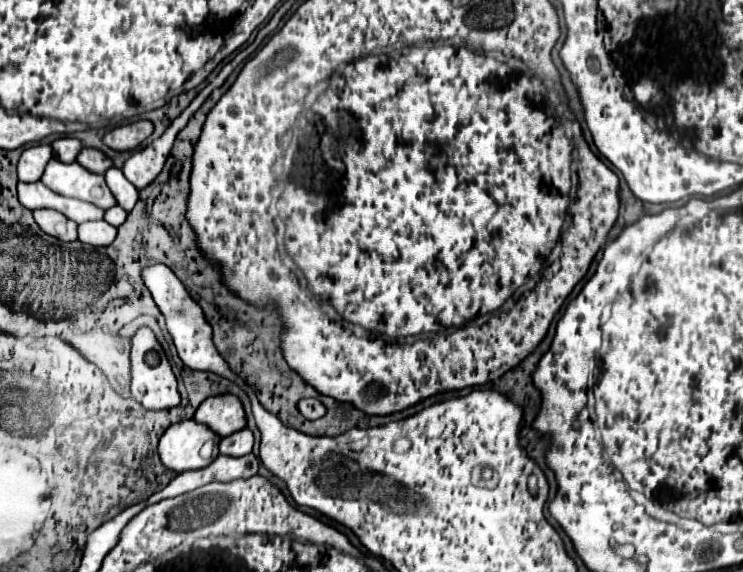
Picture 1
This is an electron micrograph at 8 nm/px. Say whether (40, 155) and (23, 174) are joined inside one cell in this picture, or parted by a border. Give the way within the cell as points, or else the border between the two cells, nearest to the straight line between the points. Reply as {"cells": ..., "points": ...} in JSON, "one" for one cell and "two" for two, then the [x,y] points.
{"cells":"one","points":[[33,167]]}

